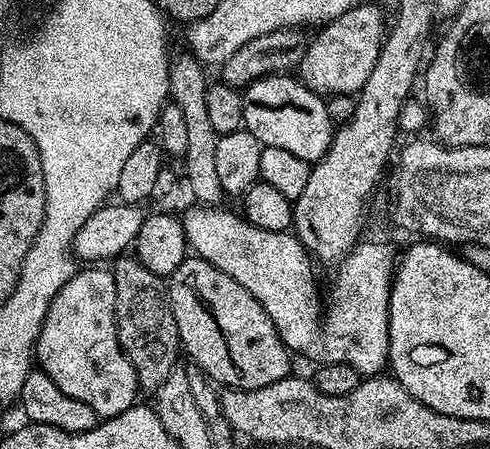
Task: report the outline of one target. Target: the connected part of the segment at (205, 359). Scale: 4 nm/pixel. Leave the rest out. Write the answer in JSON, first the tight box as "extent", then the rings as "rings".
{"extent":[166,256,239,388],"rings":[[[188,256],[182,264],[178,264],[175,276],[169,277],[166,285],[170,312],[174,312],[174,324],[178,324],[178,336],[183,353],[192,357],[191,365],[195,369],[207,374],[213,383],[228,388],[239,380],[239,370],[230,358],[228,341],[222,336],[222,331],[214,320],[211,309],[199,298],[197,286],[194,285],[194,282],[200,282],[200,274],[216,274],[218,269],[204,258]]]}

